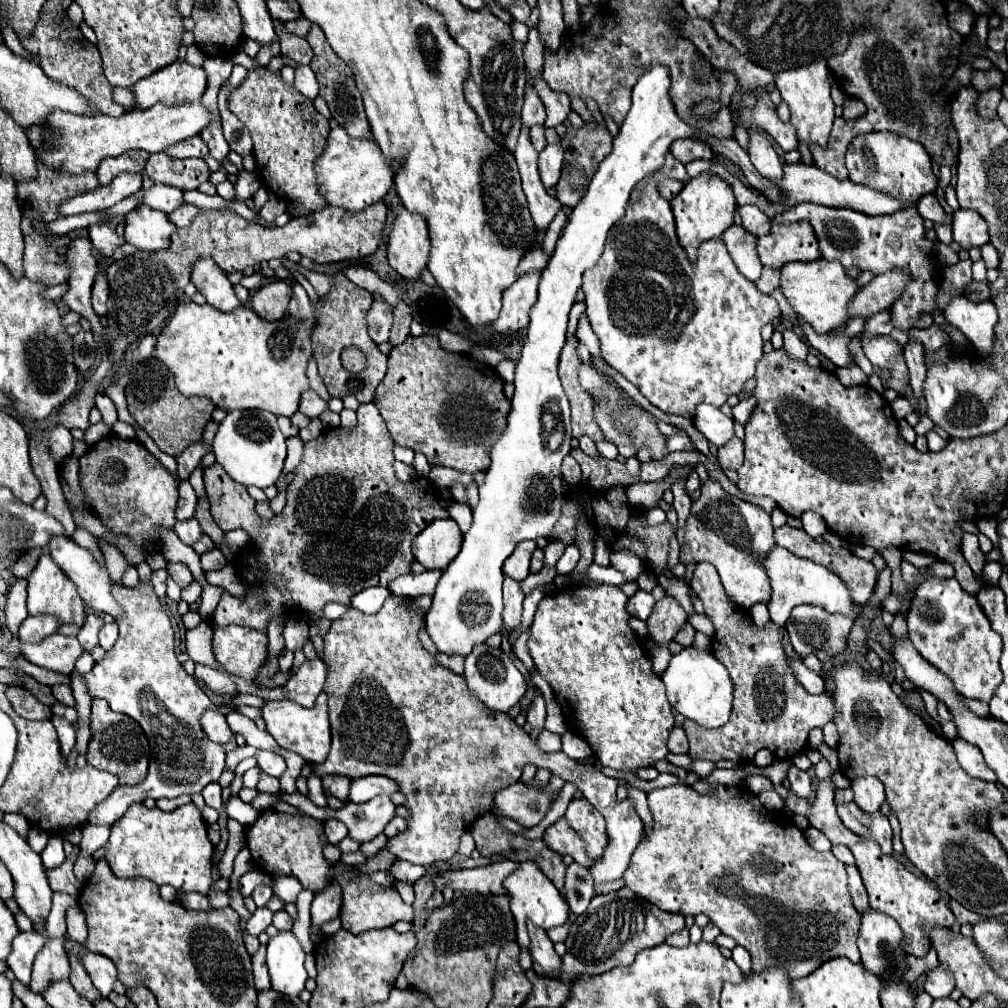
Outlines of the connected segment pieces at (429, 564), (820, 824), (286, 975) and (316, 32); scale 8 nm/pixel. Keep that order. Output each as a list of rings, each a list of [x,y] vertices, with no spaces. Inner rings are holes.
[[[453,518],[433,520],[413,540],[413,556],[427,570],[445,570],[459,554],[463,534]]]
[[[831,780],[819,782],[815,802],[811,804],[809,822],[811,822],[811,826],[819,828],[833,844],[845,844],[847,848],[851,848],[861,838],[857,834],[853,834],[851,830],[847,830],[843,826],[843,822],[839,820],[835,804],[833,804],[833,794],[835,794],[835,786]]]
[[[281,932],[267,944],[267,968],[275,992],[297,996],[305,988],[305,952],[293,932]]]
[[[313,24],[311,32],[307,36],[307,42],[309,42],[309,46],[313,48],[313,54],[315,54],[309,66],[319,80],[319,96],[327,102],[327,106],[331,110],[331,116],[337,120],[339,126],[343,126],[347,130],[347,134],[351,138],[371,138],[371,130],[369,130],[369,122],[367,122],[367,116],[365,116],[363,100],[361,100],[361,94],[355,86],[355,80],[353,80],[353,74],[351,74],[349,66],[341,58],[337,58],[337,54],[329,46],[329,42],[327,42],[325,34],[319,30],[319,26]]]

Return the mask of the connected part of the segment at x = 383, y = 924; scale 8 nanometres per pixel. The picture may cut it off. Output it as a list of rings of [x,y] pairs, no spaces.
[[[353,872],[341,874],[341,888],[343,888],[343,906],[341,906],[341,924],[345,930],[353,934],[361,934],[373,928],[387,928],[399,920],[413,920],[413,908],[405,904],[395,888],[383,888],[371,882],[367,876],[357,878]]]

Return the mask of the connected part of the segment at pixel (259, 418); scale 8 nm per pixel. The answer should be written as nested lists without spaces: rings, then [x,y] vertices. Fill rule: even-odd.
[[[233,410],[219,424],[219,430],[213,438],[213,454],[217,464],[239,484],[267,488],[283,472],[283,462],[287,456],[285,436],[277,426],[277,418],[271,412],[263,410]]]

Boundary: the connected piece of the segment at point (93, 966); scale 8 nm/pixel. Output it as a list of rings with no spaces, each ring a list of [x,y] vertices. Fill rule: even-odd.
[[[85,946],[81,948],[79,954],[81,954],[79,962],[87,970],[87,974],[91,976],[95,988],[107,998],[111,994],[111,990],[113,990],[113,982],[117,980],[117,968],[115,968],[115,964],[107,956],[95,954],[95,952],[87,950]]]

